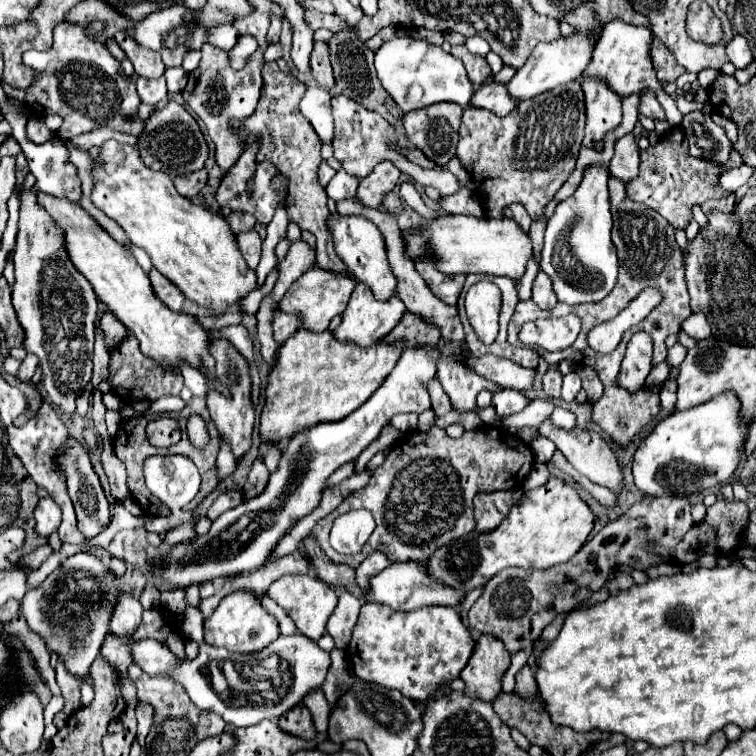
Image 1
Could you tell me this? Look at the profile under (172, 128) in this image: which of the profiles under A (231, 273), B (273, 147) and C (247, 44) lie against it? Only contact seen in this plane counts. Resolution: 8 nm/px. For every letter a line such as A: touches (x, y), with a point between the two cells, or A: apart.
A: touches (144, 162)
B: apart
C: apart

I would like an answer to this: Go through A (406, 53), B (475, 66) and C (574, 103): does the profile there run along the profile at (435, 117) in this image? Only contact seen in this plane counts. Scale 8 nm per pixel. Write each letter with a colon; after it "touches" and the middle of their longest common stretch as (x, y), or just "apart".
A: touches (435, 103)
B: apart
C: touches (458, 130)

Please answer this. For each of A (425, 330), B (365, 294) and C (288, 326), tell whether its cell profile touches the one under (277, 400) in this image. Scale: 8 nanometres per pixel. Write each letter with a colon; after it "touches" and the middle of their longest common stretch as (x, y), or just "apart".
A: touches (394, 342)
B: touches (352, 342)
C: touches (289, 337)

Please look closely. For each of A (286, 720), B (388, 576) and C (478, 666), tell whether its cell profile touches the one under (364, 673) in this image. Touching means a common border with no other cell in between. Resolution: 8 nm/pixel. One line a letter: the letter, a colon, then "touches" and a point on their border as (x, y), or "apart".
A: apart
B: touches (411, 609)
C: touches (467, 659)

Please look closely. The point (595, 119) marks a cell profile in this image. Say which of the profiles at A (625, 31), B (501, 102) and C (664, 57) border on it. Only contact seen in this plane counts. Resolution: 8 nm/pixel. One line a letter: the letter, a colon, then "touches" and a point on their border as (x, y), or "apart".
A: touches (606, 85)
B: apart
C: apart

